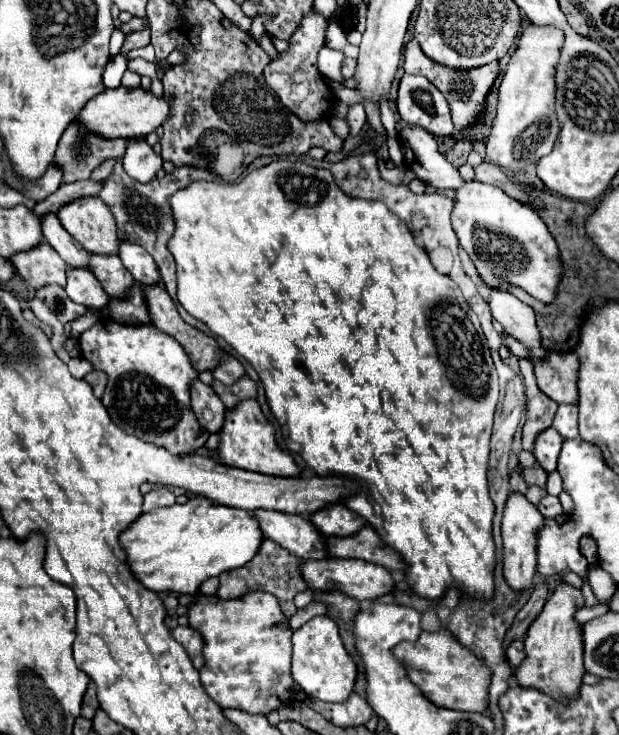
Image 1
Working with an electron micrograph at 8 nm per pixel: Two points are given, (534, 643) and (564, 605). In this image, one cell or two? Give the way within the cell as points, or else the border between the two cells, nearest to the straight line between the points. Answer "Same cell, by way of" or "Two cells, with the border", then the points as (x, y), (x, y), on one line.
Same cell, by way of (550, 623)

